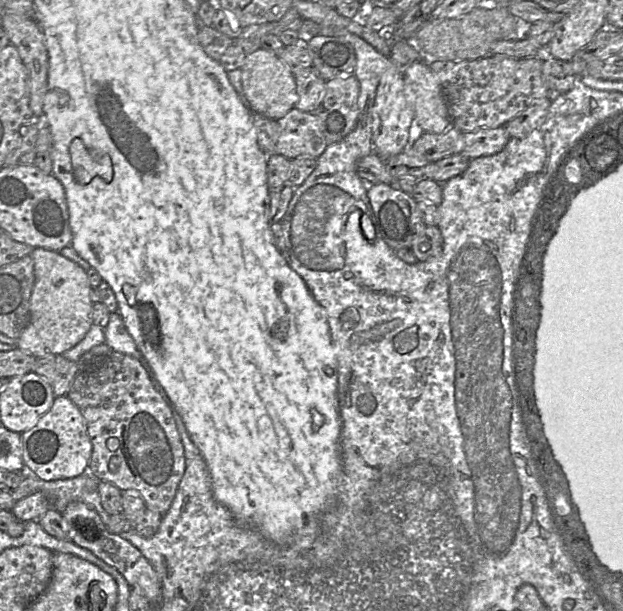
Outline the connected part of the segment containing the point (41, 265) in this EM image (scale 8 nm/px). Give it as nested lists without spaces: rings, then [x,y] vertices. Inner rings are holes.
[[[33,248],[35,283],[30,298],[30,322],[17,339],[17,347],[36,359],[62,355],[77,345],[93,325],[91,285],[86,271],[58,251]]]

